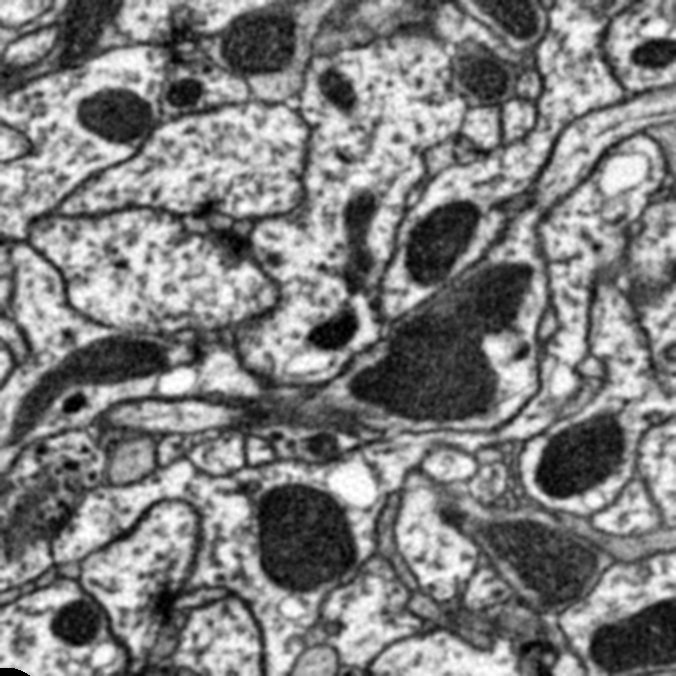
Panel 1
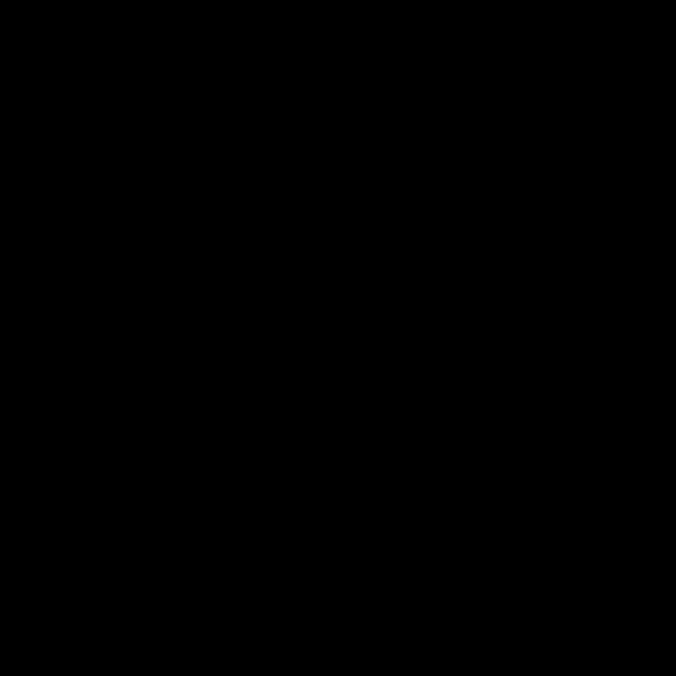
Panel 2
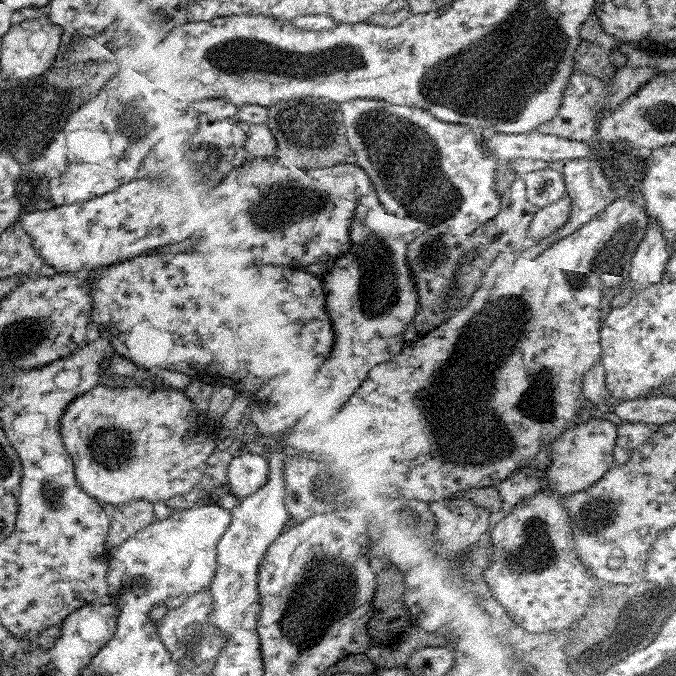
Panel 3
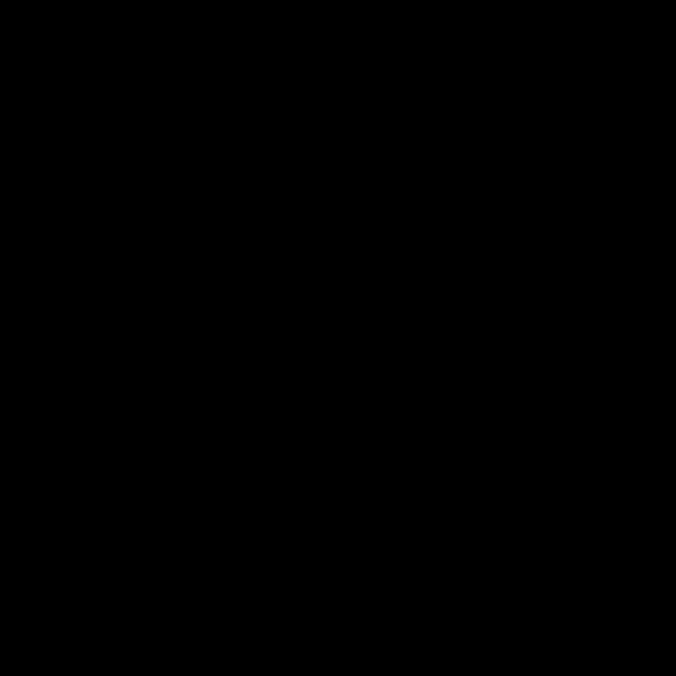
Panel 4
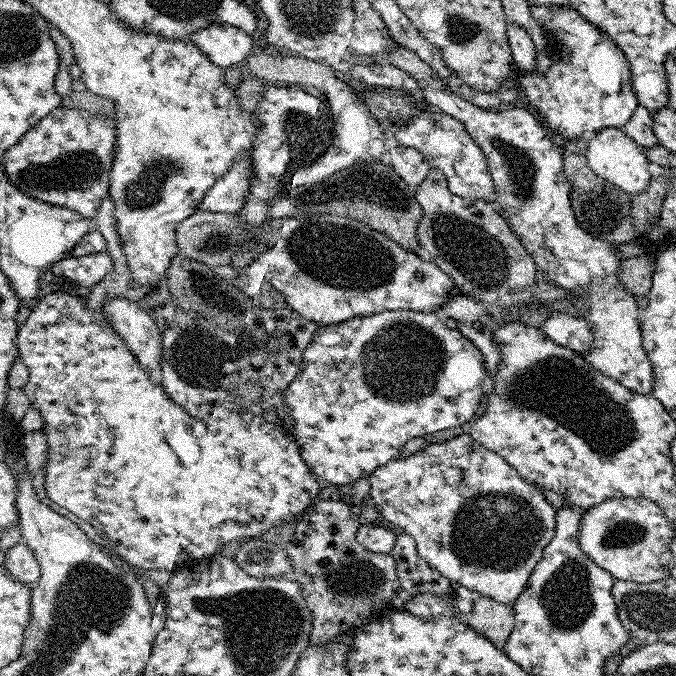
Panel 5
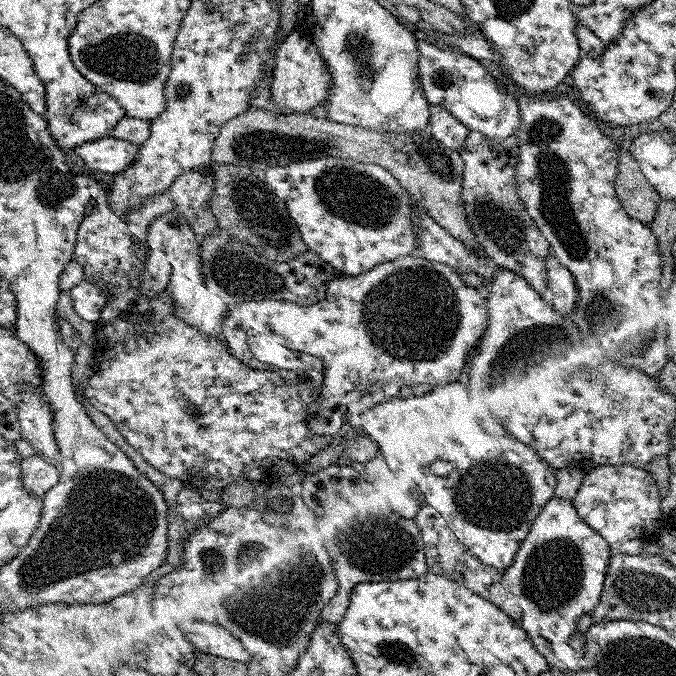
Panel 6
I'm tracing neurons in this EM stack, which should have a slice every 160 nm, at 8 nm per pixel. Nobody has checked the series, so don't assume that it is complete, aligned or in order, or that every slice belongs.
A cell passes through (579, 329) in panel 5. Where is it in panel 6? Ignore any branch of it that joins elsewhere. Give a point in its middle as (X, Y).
(562, 283)

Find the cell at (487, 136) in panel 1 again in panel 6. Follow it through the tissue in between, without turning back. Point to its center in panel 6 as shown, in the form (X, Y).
(112, 155)

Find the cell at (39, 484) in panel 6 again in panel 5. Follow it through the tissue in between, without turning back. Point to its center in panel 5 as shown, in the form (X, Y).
(23, 561)

